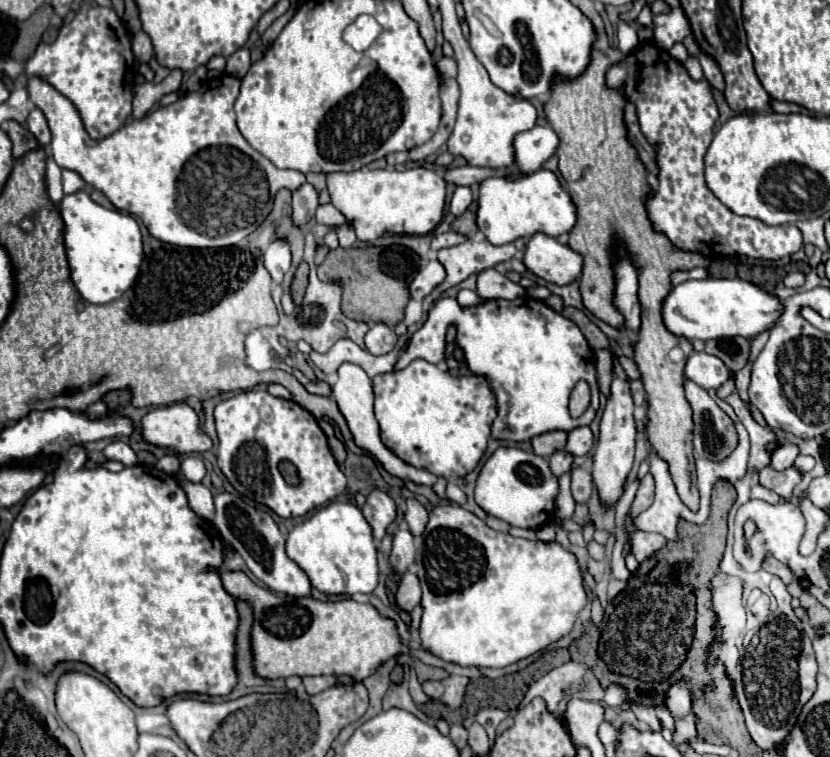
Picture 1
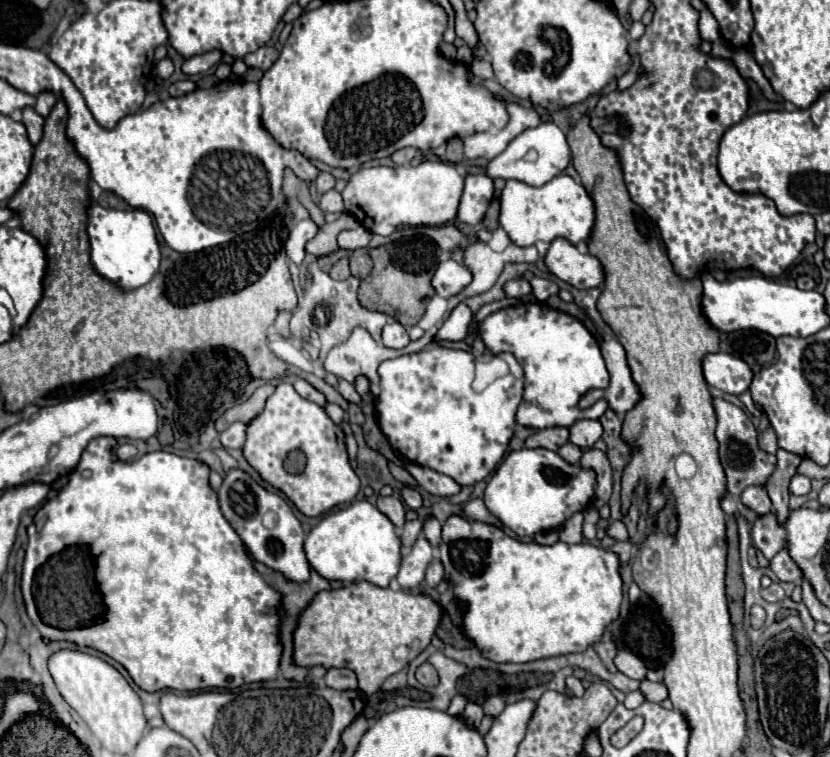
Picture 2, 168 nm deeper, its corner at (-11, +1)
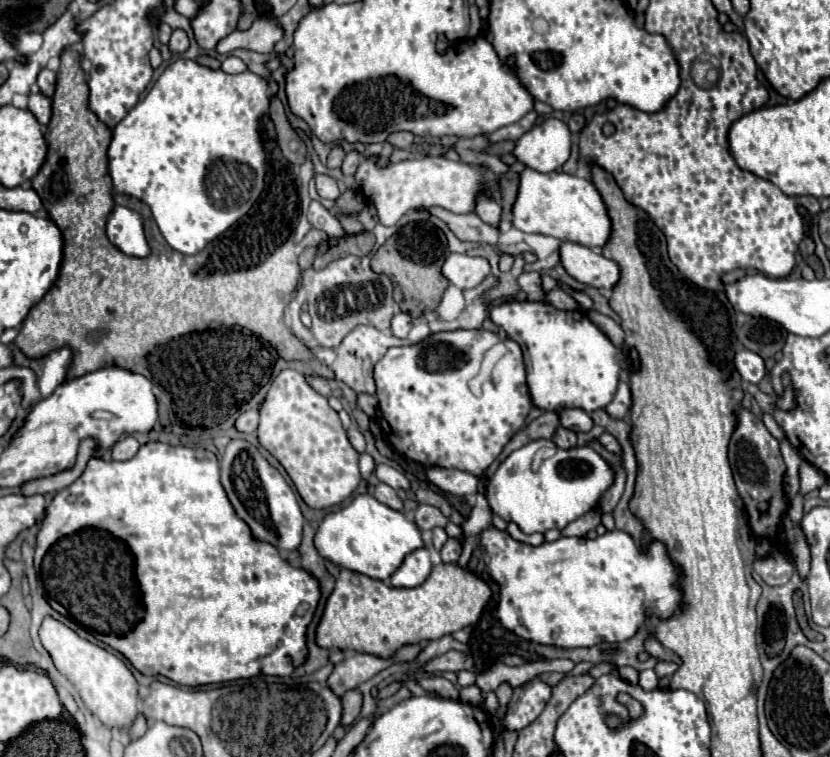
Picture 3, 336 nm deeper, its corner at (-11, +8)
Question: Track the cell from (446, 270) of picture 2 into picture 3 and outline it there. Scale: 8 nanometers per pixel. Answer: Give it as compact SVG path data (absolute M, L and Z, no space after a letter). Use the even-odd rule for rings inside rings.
M450 253L442 265L442 275L458 289L476 287L490 273L490 265L482 257Z

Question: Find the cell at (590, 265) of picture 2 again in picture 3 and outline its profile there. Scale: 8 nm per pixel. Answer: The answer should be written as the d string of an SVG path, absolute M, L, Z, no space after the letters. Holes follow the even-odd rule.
M564 241L560 245L560 263L570 277L596 289L612 289L620 277L618 263L592 251L590 247Z

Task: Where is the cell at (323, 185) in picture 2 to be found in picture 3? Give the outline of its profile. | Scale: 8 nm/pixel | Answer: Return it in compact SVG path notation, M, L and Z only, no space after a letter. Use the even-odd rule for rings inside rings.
M336 145L332 151L330 151L330 155L328 155L328 161L326 161L326 167L328 169L338 169L340 165L342 165L342 161L344 161L344 149L340 147L340 145Z

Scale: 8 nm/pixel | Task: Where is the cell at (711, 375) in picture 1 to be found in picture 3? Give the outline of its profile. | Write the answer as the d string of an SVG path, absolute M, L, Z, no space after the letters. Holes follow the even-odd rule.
M748 349L736 351L734 365L736 365L736 371L740 373L740 377L744 381L748 381L748 383L760 383L764 379L764 375L766 375L762 357L752 353L752 351L748 351Z

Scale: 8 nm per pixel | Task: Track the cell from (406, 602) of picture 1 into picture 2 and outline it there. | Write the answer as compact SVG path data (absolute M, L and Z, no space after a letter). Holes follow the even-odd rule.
M432 560L432 564L430 564L428 570L426 570L426 582L428 582L432 588L436 588L442 578L444 578L444 566L442 566L442 562L440 562L440 560Z

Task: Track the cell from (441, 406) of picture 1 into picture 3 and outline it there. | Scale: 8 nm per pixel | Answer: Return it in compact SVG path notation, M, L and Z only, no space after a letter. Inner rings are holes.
M484 329L476 331L442 331L426 337L418 345L408 347L392 347L386 355L374 365L374 381L376 381L376 399L378 399L378 415L376 421L382 429L384 439L402 455L422 463L422 465L438 465L452 467L480 477L490 463L502 453L504 445L512 439L516 431L524 425L526 413L530 411L530 393L526 385L526 371L522 355L512 355L512 379L504 381L504 389L496 389L492 393L482 393L480 397L472 395L468 389L468 379L472 379L478 369L486 349L490 349L500 339Z

